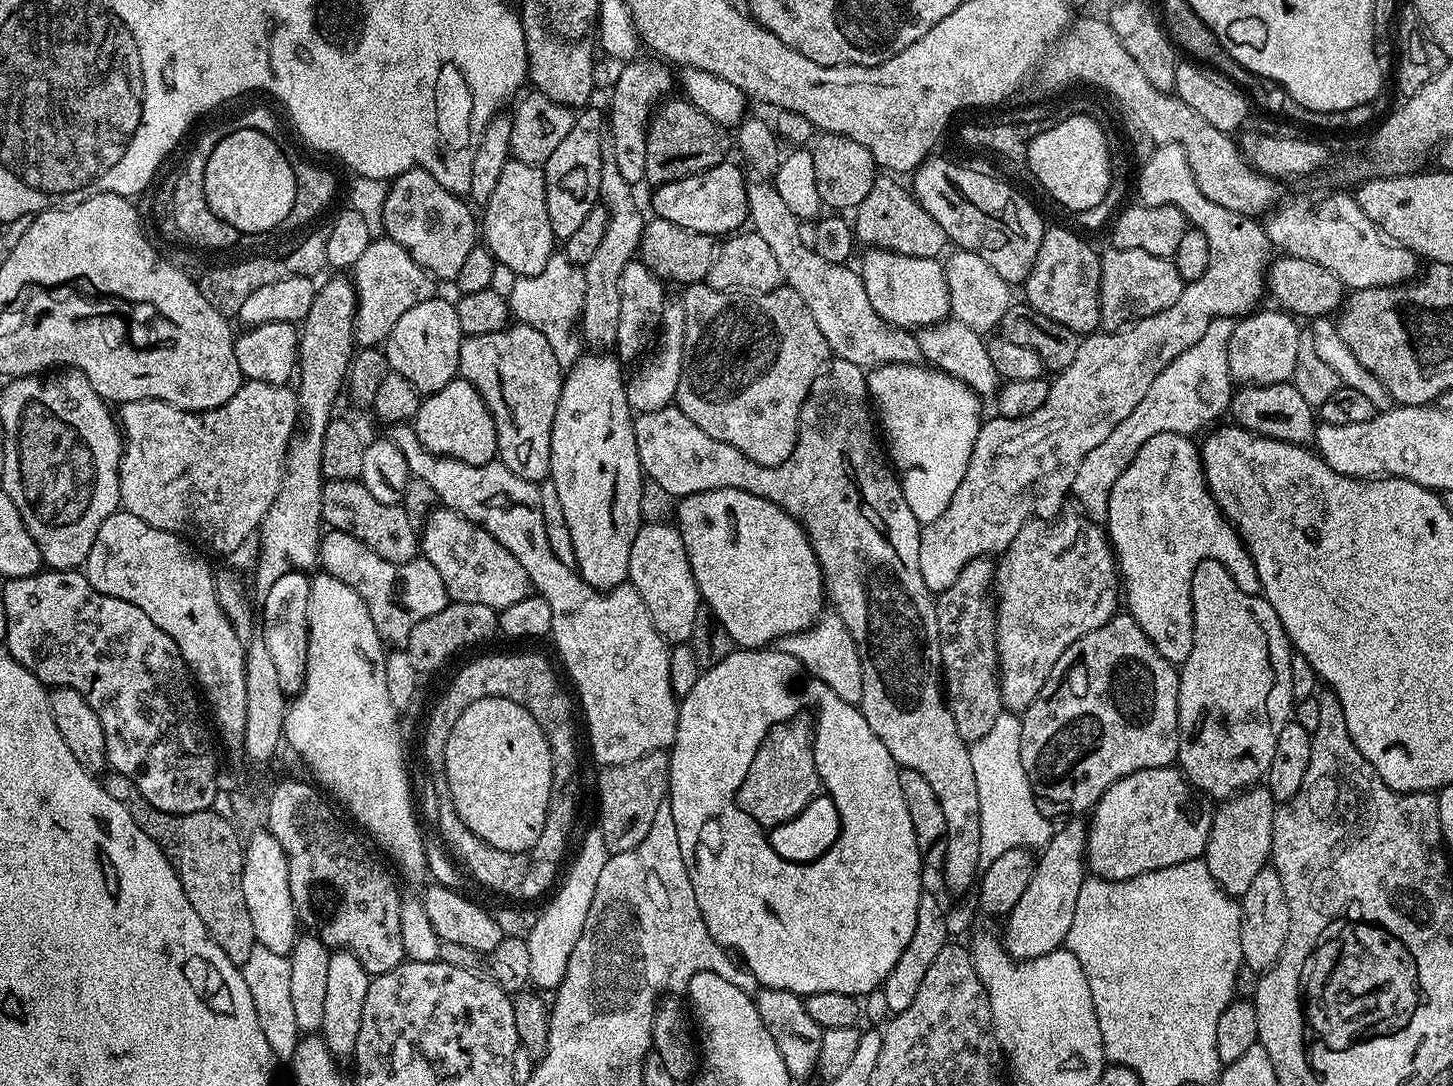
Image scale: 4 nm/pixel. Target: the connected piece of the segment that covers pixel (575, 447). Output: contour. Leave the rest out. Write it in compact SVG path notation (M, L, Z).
M592 354L596 356L581 355L579 360L567 369L560 386L560 397L558 398L558 410L554 410L554 426L550 430L550 479L554 482L554 490L558 490L558 502L562 502L562 514L566 518L566 526L570 529L570 538L574 541L575 569L580 577L585 580L591 588L607 590L616 588L625 583L628 578L628 567L630 566L630 546L634 546L634 538L641 526L640 499L642 498L642 486L645 482L644 469L640 467L638 458L638 446L634 442L634 430L632 422L634 412L628 406L626 376L620 373L621 361L612 354Z

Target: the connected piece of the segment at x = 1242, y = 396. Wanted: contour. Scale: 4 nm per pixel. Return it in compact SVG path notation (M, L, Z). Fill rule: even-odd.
M1292 383L1254 384L1240 386L1233 391L1230 416L1235 423L1252 432L1255 436L1265 436L1278 442L1308 446L1315 441L1318 416L1314 409L1298 394Z

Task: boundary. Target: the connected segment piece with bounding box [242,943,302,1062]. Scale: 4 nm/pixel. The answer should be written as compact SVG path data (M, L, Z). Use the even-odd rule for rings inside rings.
M257 943L254 950L250 950L250 958L246 958L242 971L246 986L250 989L250 998L254 998L254 1014L258 1014L258 1026L262 1026L266 1042L270 1042L273 1057L277 1061L288 1062L302 1037L293 1011L293 997L290 994L288 956L274 954L274 950L266 950L266 946Z

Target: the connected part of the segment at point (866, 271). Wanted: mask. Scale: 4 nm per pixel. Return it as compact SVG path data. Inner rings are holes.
M869 247L864 261L858 264L870 306L878 310L885 322L895 328L919 330L938 324L949 315L949 299L945 265L939 259L914 258L885 248Z

